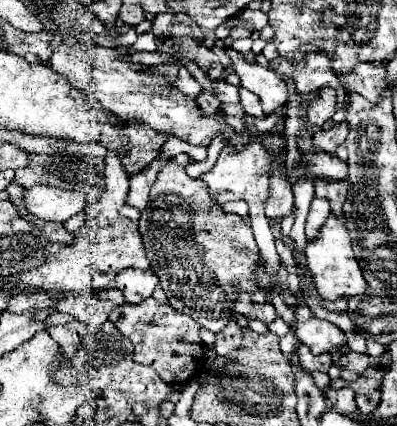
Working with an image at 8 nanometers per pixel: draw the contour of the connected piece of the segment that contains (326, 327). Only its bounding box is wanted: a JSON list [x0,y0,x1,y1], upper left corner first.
[279,267,347,355]

